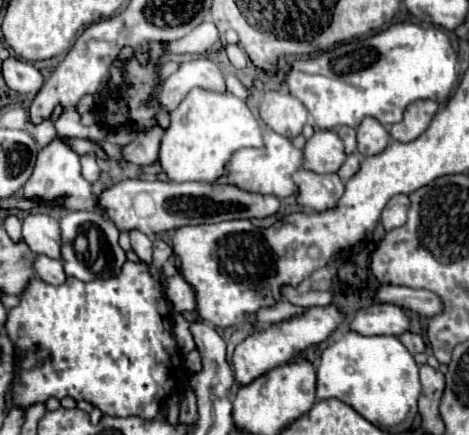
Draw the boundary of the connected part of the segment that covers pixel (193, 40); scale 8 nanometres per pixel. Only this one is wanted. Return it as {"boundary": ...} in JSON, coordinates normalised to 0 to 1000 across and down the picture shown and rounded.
{"boundary":[[[433,51],[424,55],[412,74],[403,74],[394,87],[386,92],[373,92],[373,97],[356,97],[356,120],[365,124],[390,124],[390,120],[437,120],[458,92],[467,87],[467,74],[463,64],[450,55],[450,51]]]}

